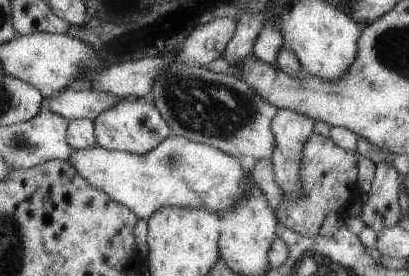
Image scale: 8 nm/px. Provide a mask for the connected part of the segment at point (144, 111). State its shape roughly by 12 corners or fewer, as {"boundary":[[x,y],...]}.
{"boundary":[[147,97],[93,122],[98,146],[138,155],[172,135]]}

